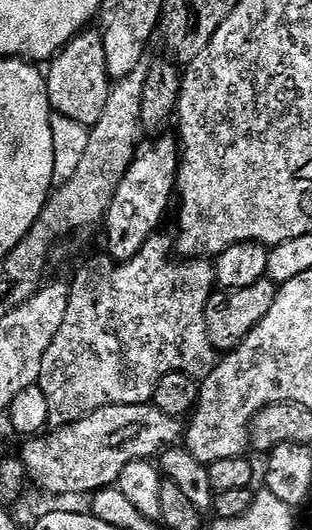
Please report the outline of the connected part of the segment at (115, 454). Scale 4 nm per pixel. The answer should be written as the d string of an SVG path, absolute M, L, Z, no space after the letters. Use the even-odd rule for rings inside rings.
M152 403L109 405L67 425L51 428L45 435L31 436L20 456L33 488L35 485L58 497L70 497L73 493L92 495L98 489L111 488L128 463L157 458L162 450L177 446L183 437L183 422L164 415Z

